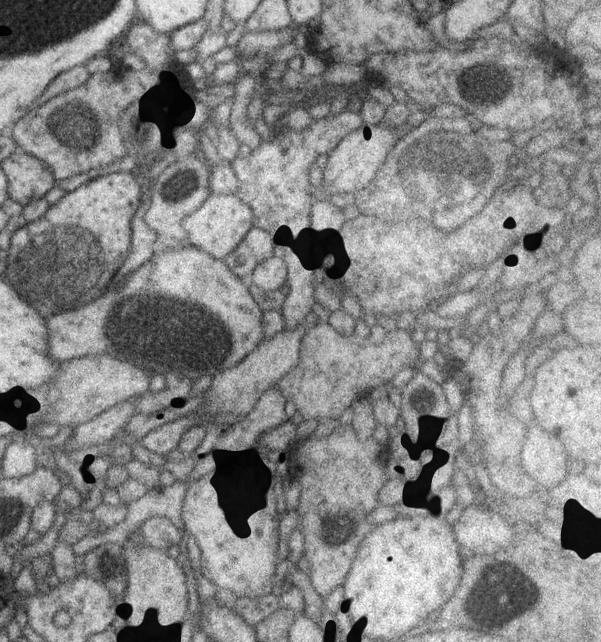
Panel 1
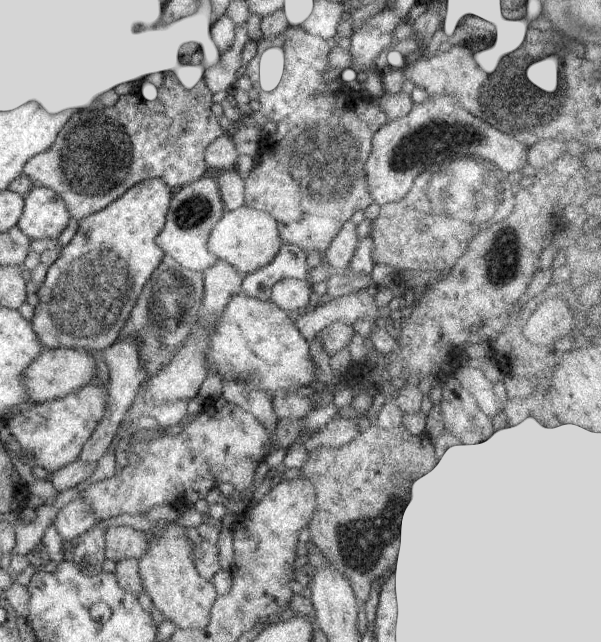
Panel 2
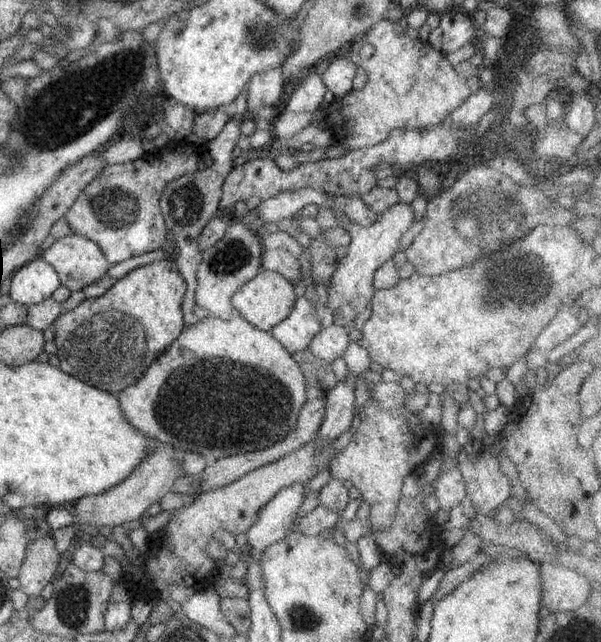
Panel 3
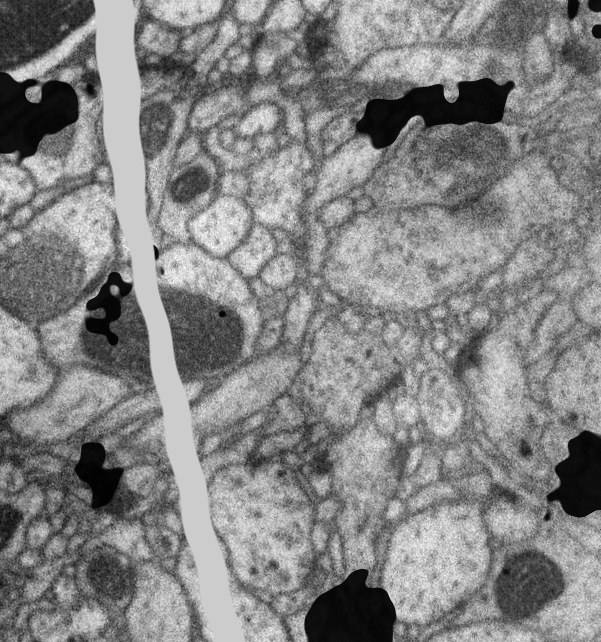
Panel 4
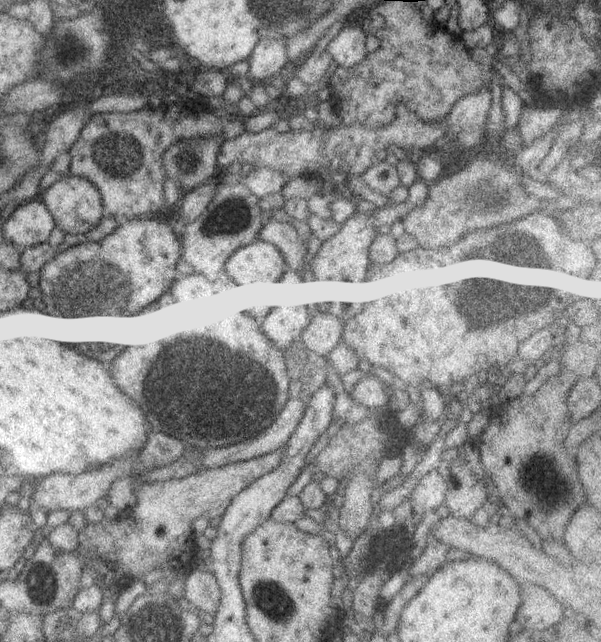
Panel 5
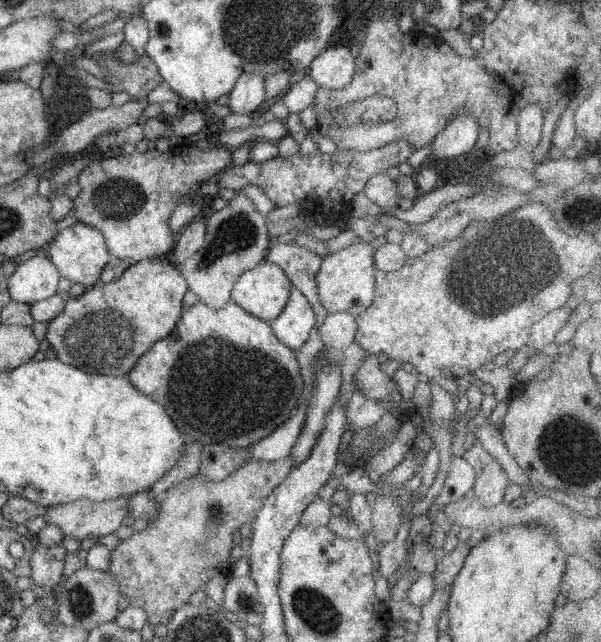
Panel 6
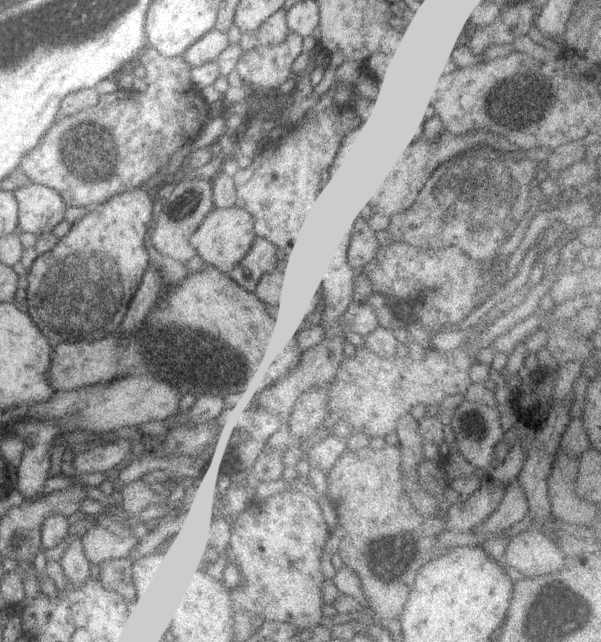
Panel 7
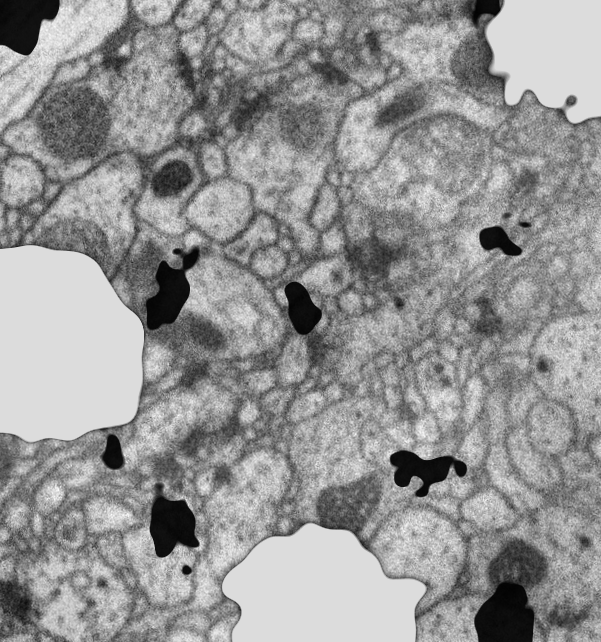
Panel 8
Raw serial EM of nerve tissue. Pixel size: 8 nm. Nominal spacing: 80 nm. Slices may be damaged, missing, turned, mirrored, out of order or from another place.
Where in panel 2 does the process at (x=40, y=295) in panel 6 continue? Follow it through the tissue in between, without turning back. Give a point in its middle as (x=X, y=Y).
(x=3, y=211)

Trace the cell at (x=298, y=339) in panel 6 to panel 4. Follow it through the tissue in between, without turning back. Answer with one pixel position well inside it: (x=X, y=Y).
(x=260, y=247)

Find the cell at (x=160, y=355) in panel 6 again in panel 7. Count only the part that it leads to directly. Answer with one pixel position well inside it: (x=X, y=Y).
(x=212, y=337)

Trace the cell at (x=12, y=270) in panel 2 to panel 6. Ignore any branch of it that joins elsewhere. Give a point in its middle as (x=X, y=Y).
(x=7, y=348)

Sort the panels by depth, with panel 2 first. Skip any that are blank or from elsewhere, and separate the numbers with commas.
2, 8, 7, 1, 4, 3, 5, 6

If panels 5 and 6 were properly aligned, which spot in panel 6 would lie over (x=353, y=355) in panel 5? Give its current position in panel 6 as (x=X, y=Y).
(x=369, y=348)

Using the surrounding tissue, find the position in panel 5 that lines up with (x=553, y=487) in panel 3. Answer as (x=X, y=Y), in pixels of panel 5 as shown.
(x=532, y=497)

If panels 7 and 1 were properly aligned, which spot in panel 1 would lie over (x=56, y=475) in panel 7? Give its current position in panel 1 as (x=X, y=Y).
(x=43, y=453)

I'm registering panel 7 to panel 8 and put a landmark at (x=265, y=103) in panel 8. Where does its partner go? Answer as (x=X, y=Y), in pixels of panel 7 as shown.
(x=277, y=131)

